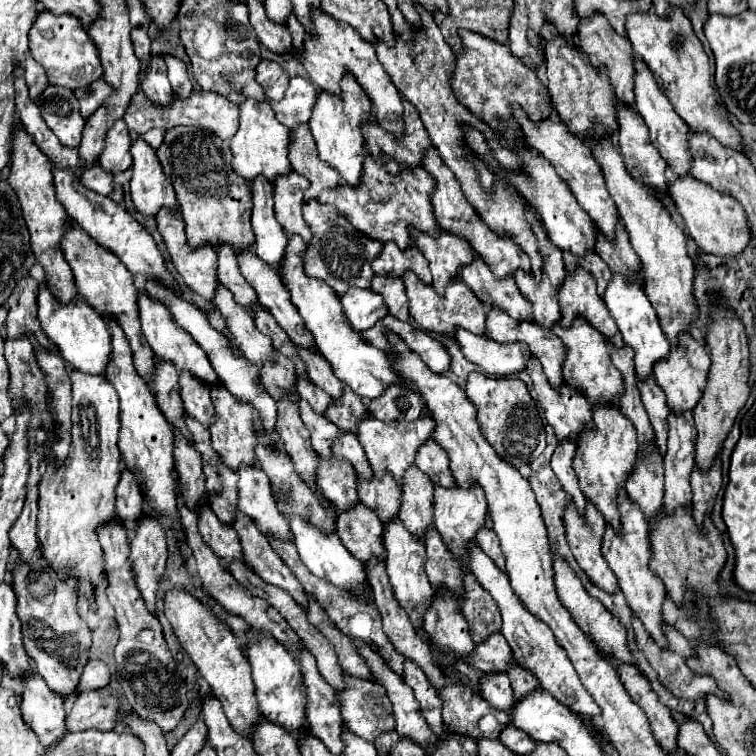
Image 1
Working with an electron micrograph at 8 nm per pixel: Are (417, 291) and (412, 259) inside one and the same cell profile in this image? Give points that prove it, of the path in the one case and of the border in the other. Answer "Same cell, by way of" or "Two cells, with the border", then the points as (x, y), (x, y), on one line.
Two cells, with the border (402, 279), (407, 272), (412, 272), (415, 273), (425, 284), (432, 285)

